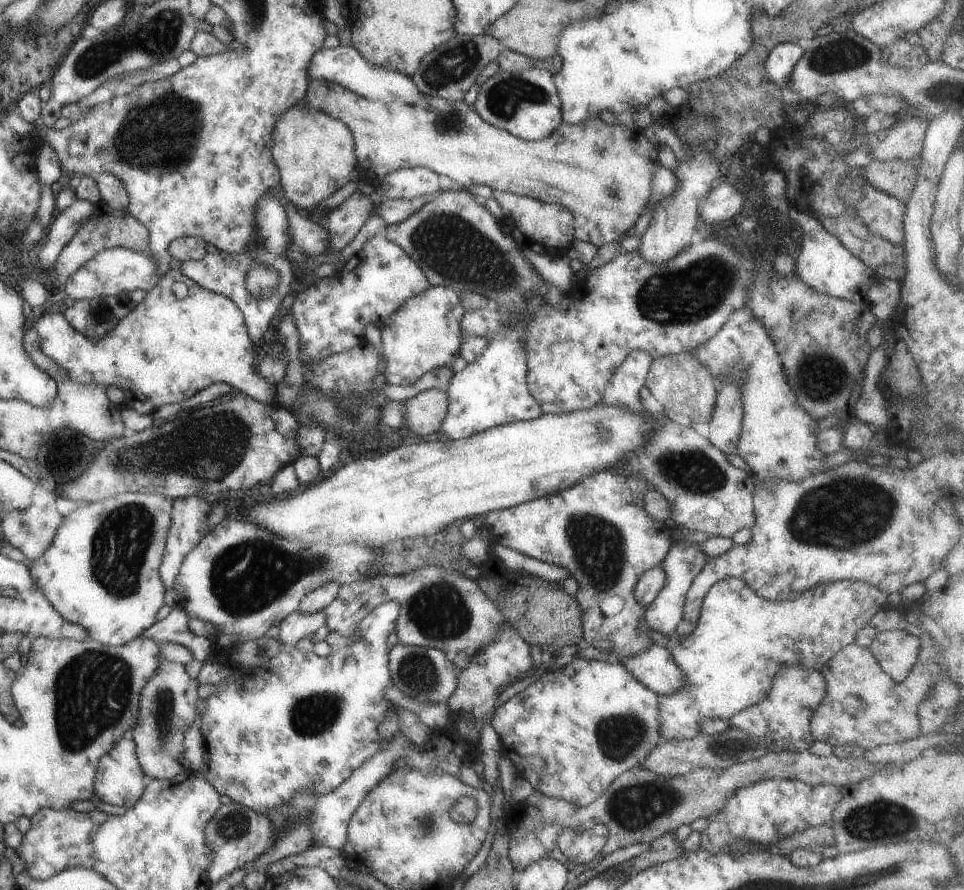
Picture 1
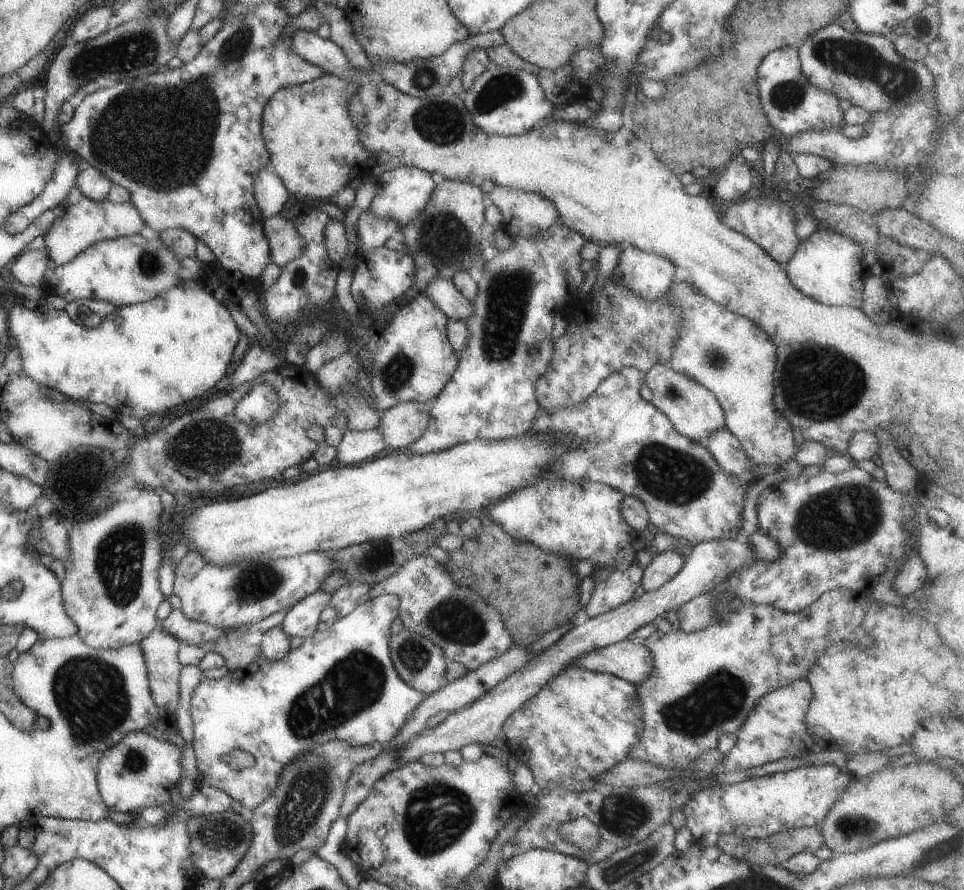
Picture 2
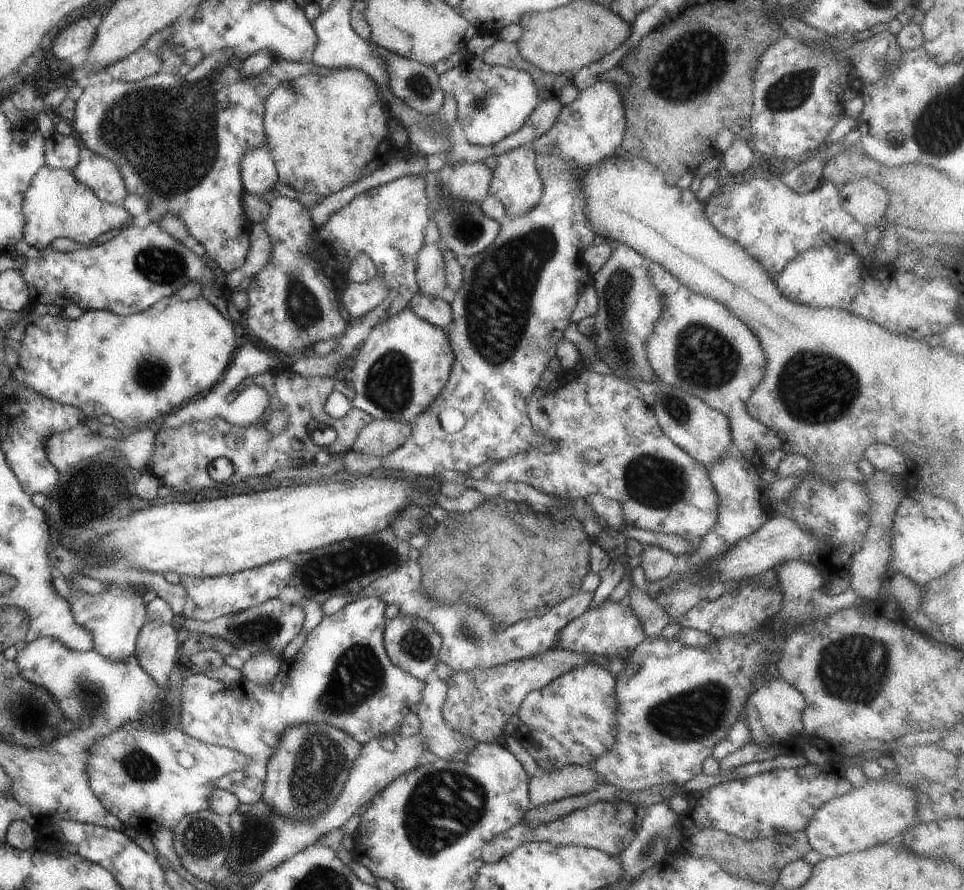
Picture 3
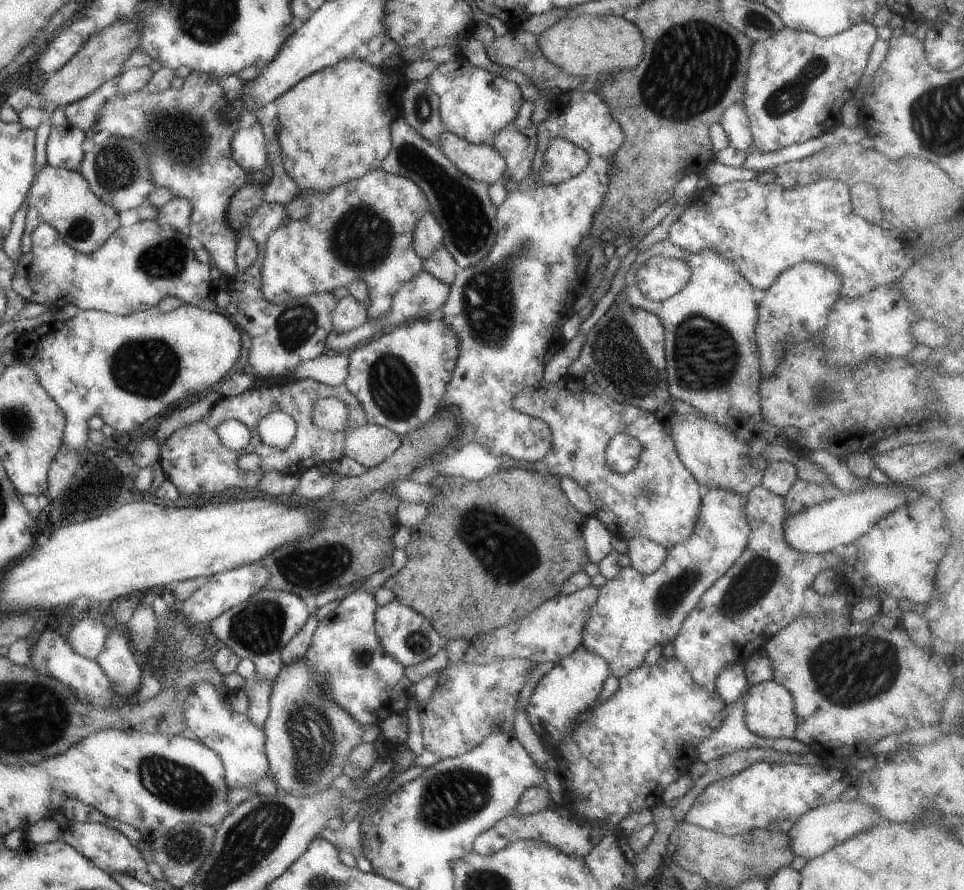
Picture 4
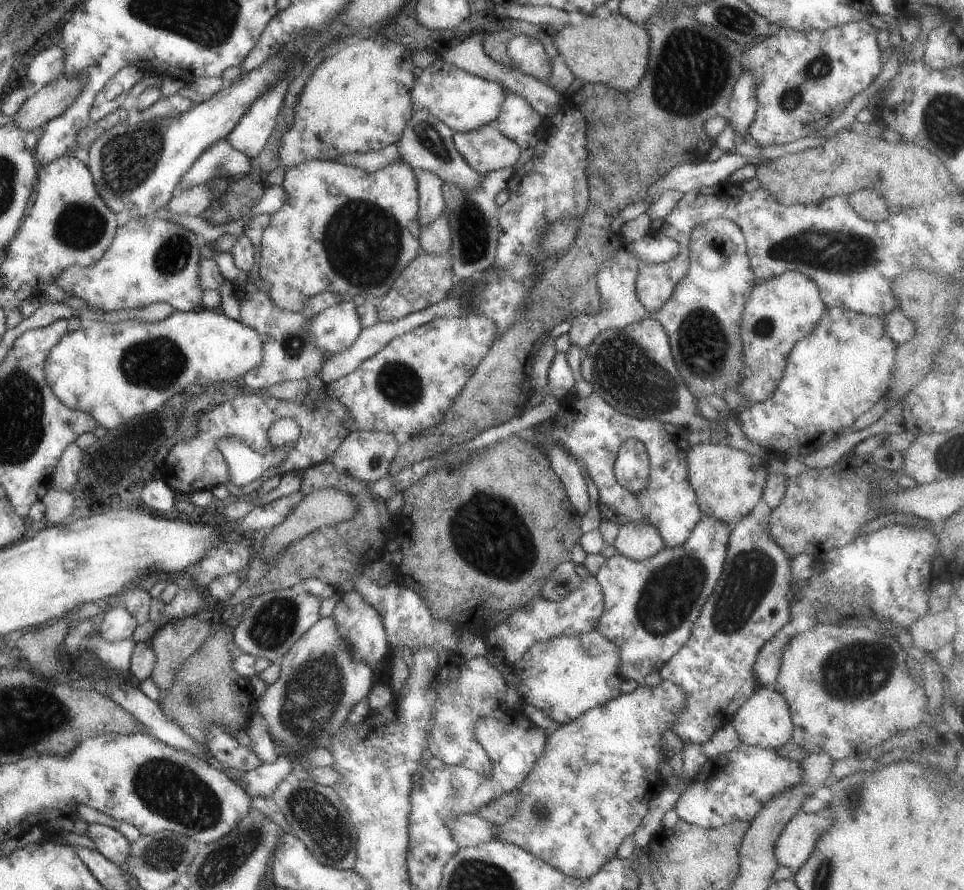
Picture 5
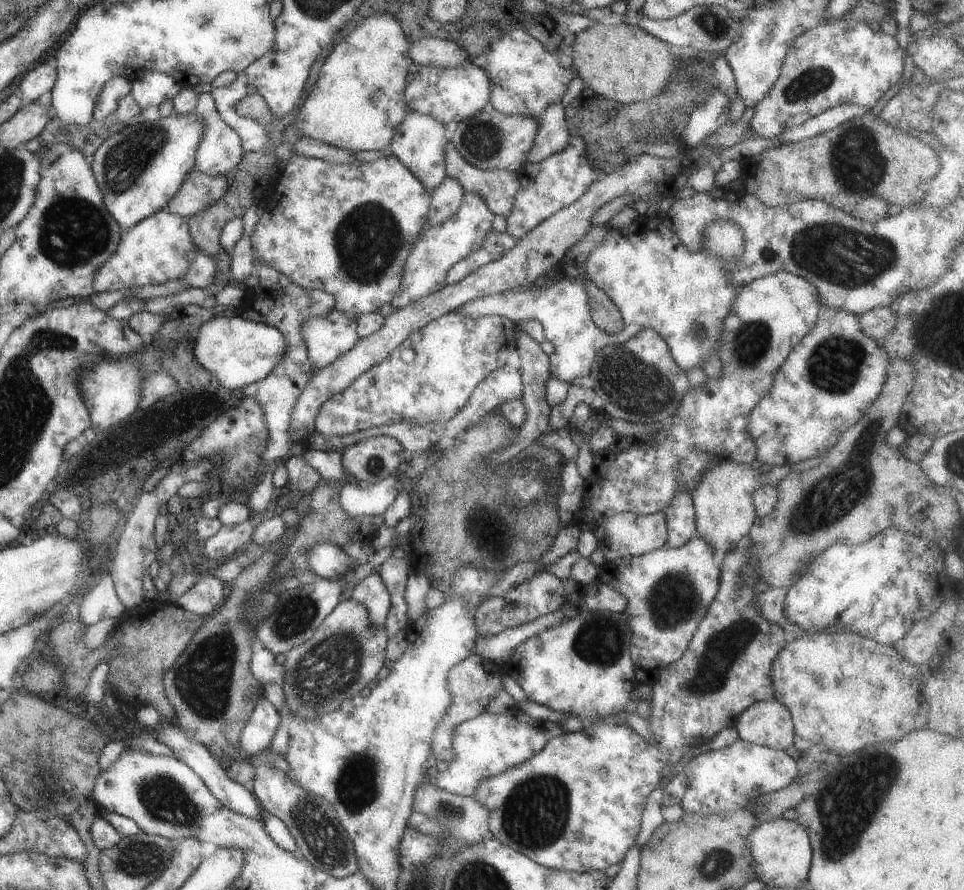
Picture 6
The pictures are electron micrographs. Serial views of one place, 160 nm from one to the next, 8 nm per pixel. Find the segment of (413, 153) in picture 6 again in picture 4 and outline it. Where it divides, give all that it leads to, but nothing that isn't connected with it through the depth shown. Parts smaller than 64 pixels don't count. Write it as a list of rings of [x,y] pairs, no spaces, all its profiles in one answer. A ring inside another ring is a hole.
[[[428,208],[415,223],[413,229],[412,249],[423,260],[431,256],[434,250],[442,246],[442,230],[434,221]]]

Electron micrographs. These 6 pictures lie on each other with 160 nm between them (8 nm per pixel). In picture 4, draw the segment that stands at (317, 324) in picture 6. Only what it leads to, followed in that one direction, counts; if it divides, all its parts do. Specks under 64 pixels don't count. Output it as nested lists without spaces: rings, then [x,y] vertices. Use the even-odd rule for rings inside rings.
[[[350,294],[342,297],[331,309],[331,333],[342,333],[357,328],[368,320],[366,304],[355,300]]]

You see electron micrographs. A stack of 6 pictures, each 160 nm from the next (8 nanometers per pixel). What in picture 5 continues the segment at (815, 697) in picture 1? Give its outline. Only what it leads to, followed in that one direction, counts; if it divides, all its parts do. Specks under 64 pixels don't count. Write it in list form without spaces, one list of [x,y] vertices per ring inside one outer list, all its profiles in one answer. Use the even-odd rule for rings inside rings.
[[[771,687],[755,690],[747,702],[743,702],[734,714],[727,717],[742,744],[776,749],[790,741],[793,726],[789,718],[787,702]]]

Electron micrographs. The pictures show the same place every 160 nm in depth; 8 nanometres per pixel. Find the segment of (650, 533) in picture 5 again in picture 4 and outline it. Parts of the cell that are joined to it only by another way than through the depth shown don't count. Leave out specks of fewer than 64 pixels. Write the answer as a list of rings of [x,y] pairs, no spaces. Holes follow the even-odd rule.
[[[629,537],[627,555],[631,560],[631,567],[643,574],[657,570],[666,557],[666,549],[660,544],[645,537]]]

